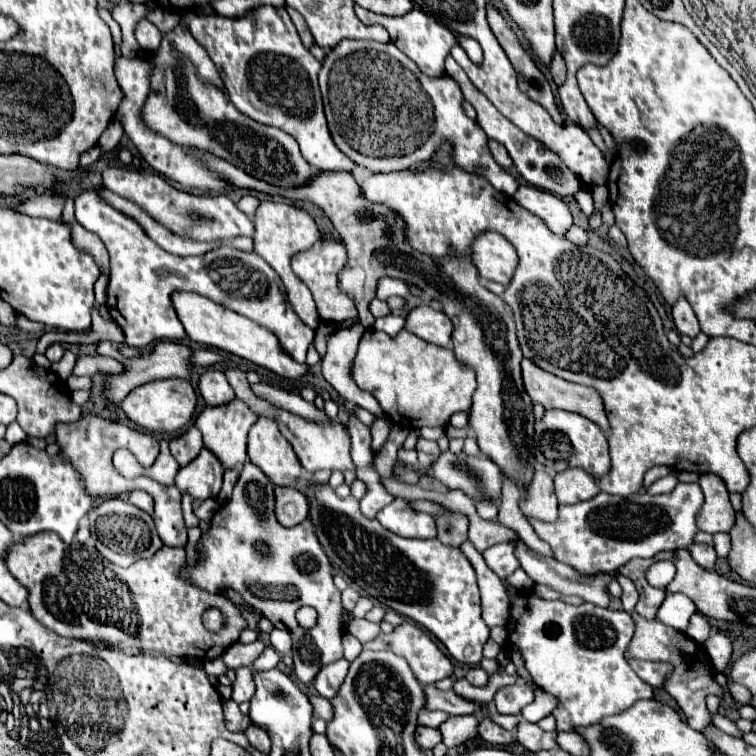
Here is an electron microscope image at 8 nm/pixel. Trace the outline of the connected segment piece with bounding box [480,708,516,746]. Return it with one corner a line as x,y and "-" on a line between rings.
488,708
482,710
482,726
480,726
480,738
492,746
510,746
516,742
514,734
500,728
498,724
488,720

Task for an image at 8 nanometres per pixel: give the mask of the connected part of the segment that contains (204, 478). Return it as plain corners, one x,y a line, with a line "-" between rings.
202,448
202,452
188,466
178,470
176,486
180,492
188,492
192,498
216,498
222,488
222,474
222,462
208,448

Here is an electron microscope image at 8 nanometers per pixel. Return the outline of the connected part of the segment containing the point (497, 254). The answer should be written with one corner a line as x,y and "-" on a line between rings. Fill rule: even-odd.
482,232
474,238
470,246
470,254
482,278
508,286
518,266
516,250
514,246
510,246
510,242
506,242
496,232

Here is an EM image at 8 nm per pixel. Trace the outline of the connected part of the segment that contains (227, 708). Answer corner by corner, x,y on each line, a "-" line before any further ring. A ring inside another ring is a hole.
234,700
224,702
224,722
226,722
228,730
236,730
236,732
246,730
252,724
250,718
240,712
240,708
238,708
238,704

